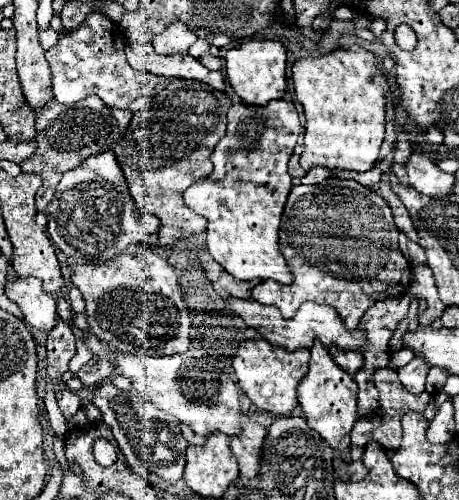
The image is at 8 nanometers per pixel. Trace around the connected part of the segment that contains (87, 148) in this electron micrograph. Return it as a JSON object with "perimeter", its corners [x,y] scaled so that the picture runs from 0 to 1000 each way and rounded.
{"perimeter":[[[200,190],[179,198],[166,210],[131,210],[122,198],[105,202],[96,214],[78,218],[78,306],[44,326],[52,346],[83,346],[92,354],[92,374],[78,386],[78,422],[92,426],[113,398],[122,370],[131,366],[144,338],[161,338],[187,314],[227,306],[253,290],[253,278],[266,270],[257,258],[257,242],[244,234],[240,214],[218,202],[218,194]]]}

